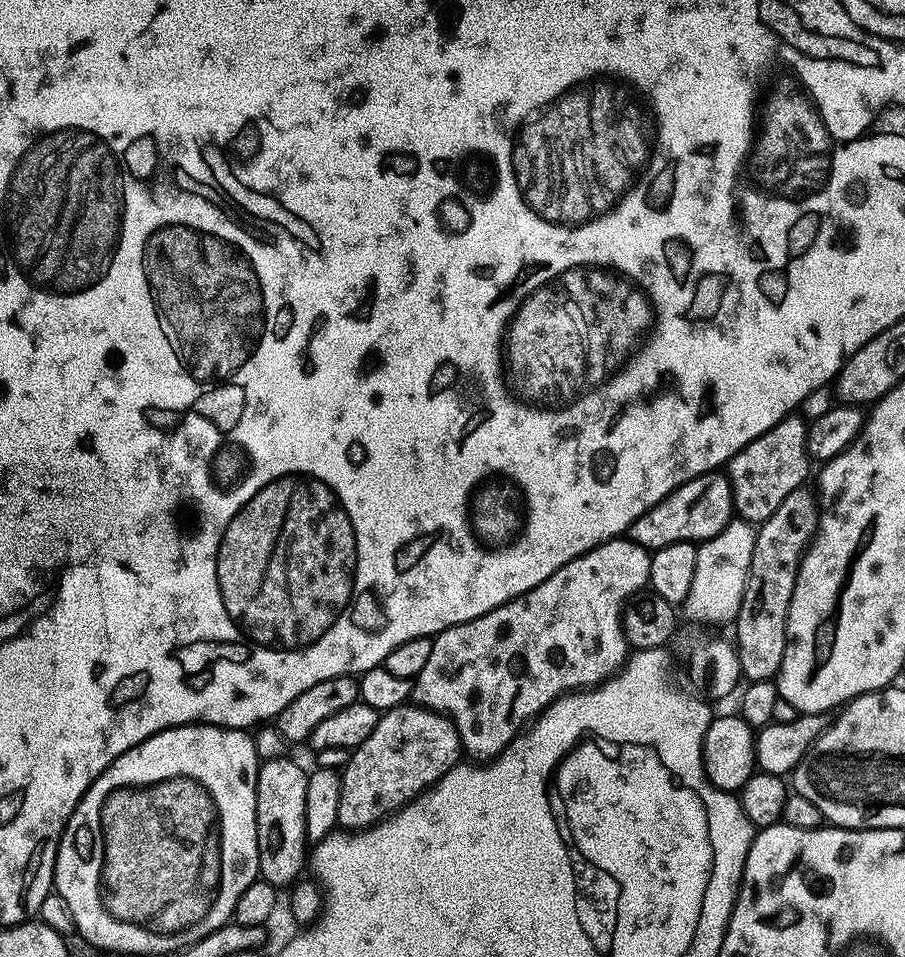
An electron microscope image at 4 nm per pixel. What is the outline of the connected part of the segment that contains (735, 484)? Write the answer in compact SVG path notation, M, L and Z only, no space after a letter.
M800 414L785 418L778 427L755 440L726 466L726 475L732 484L734 512L743 523L761 526L777 514L786 498L800 490L808 476L808 429Z

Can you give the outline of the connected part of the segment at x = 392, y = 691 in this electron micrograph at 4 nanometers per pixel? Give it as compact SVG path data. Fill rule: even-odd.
M381 666L361 675L360 681L357 677L343 676L332 679L330 682L320 683L313 690L307 691L301 698L295 700L286 711L277 719L276 726L279 735L290 742L309 741L314 730L349 706L356 704L361 698L363 703L370 705L379 712L392 711L396 707L401 707L407 701L407 693L400 692L400 681L394 678L387 670ZM358 683L360 683L360 686ZM361 694L361 696L359 696ZM279 726L279 727L278 727Z

